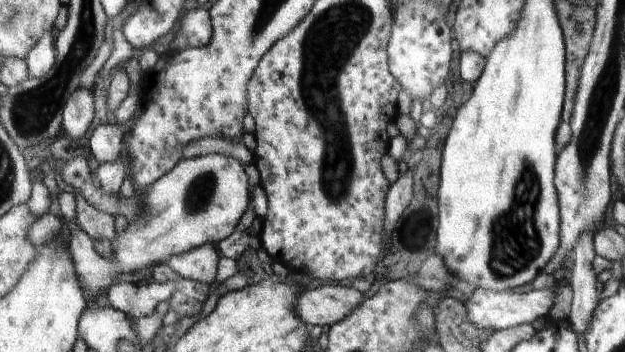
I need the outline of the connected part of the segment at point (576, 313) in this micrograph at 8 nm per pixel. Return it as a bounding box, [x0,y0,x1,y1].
[568,231,600,335]

